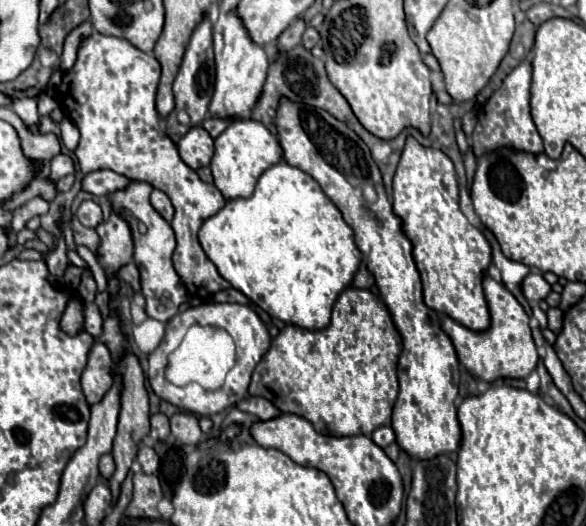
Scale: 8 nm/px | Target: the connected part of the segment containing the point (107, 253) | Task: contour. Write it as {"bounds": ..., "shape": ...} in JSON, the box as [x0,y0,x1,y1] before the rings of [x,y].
{"bounds":[96,211,132,273],"shape":[[[112,211],[110,221],[100,223],[96,227],[100,235],[100,259],[106,271],[116,273],[122,265],[132,261],[132,231],[128,221]]]}

